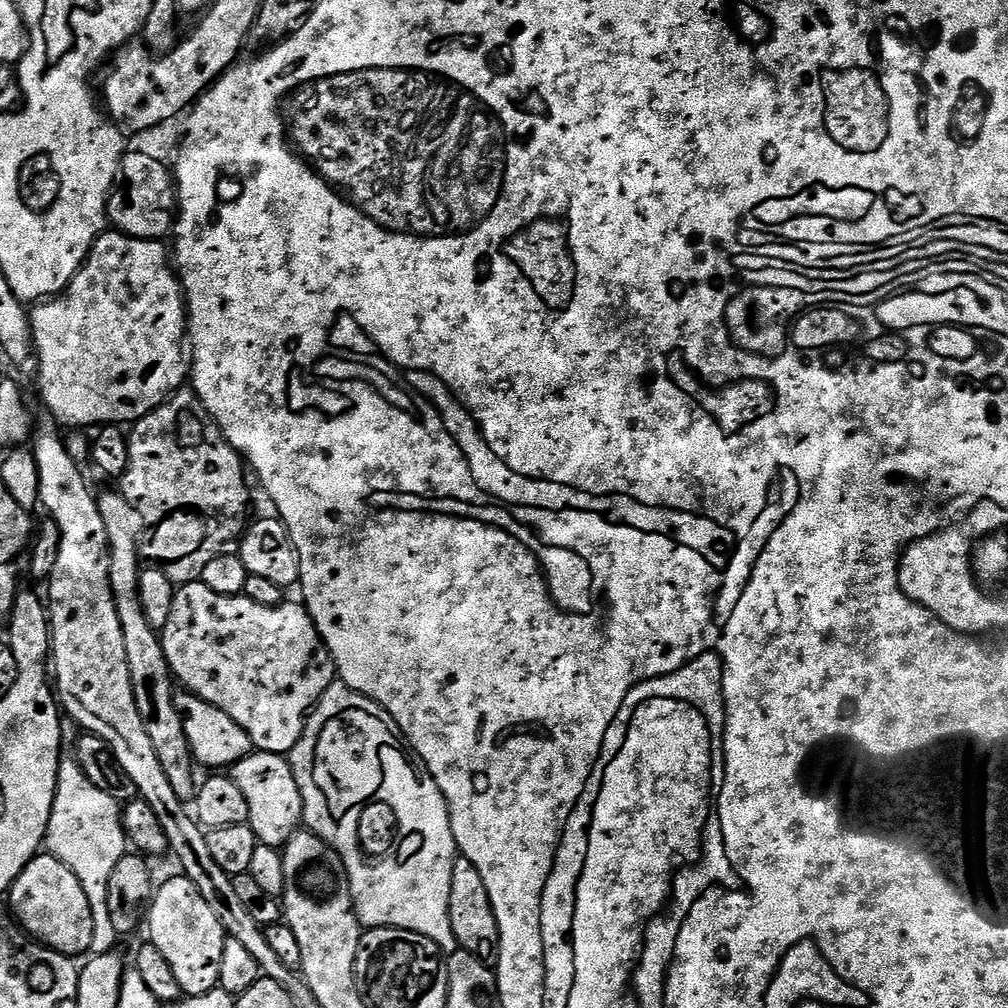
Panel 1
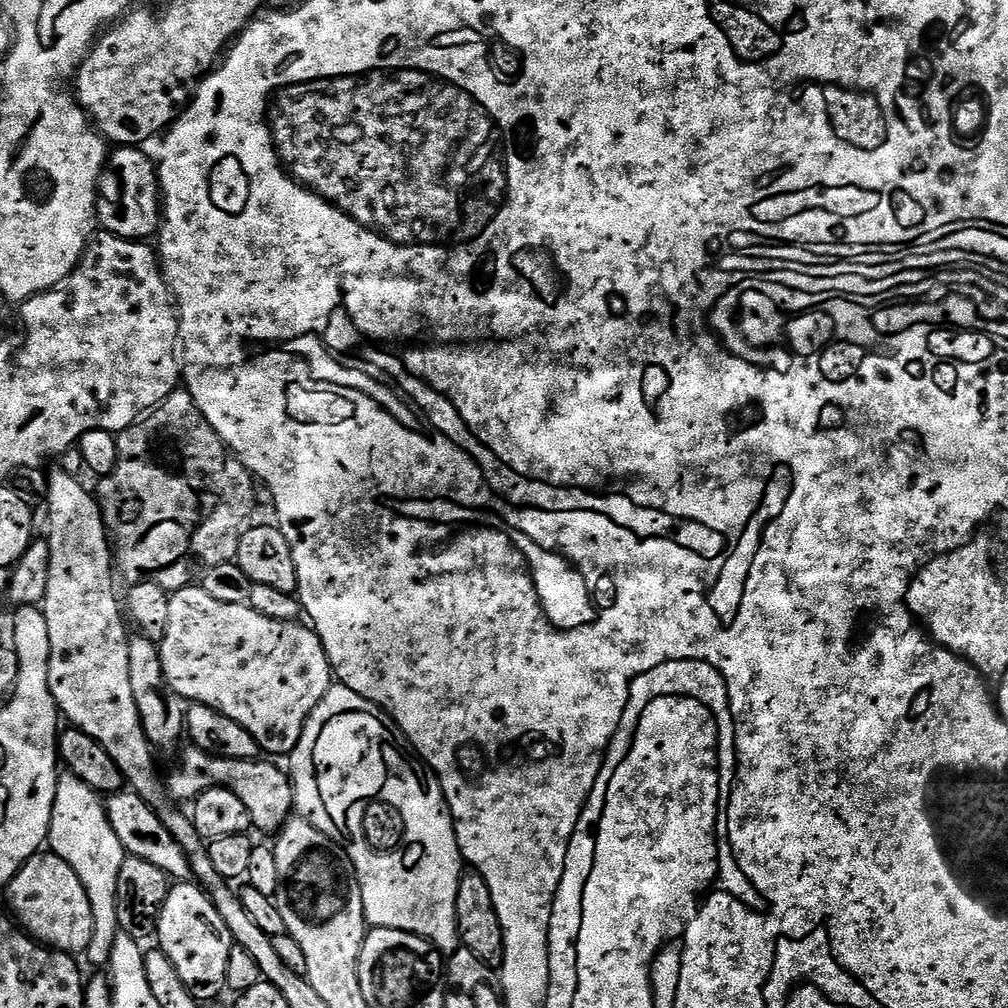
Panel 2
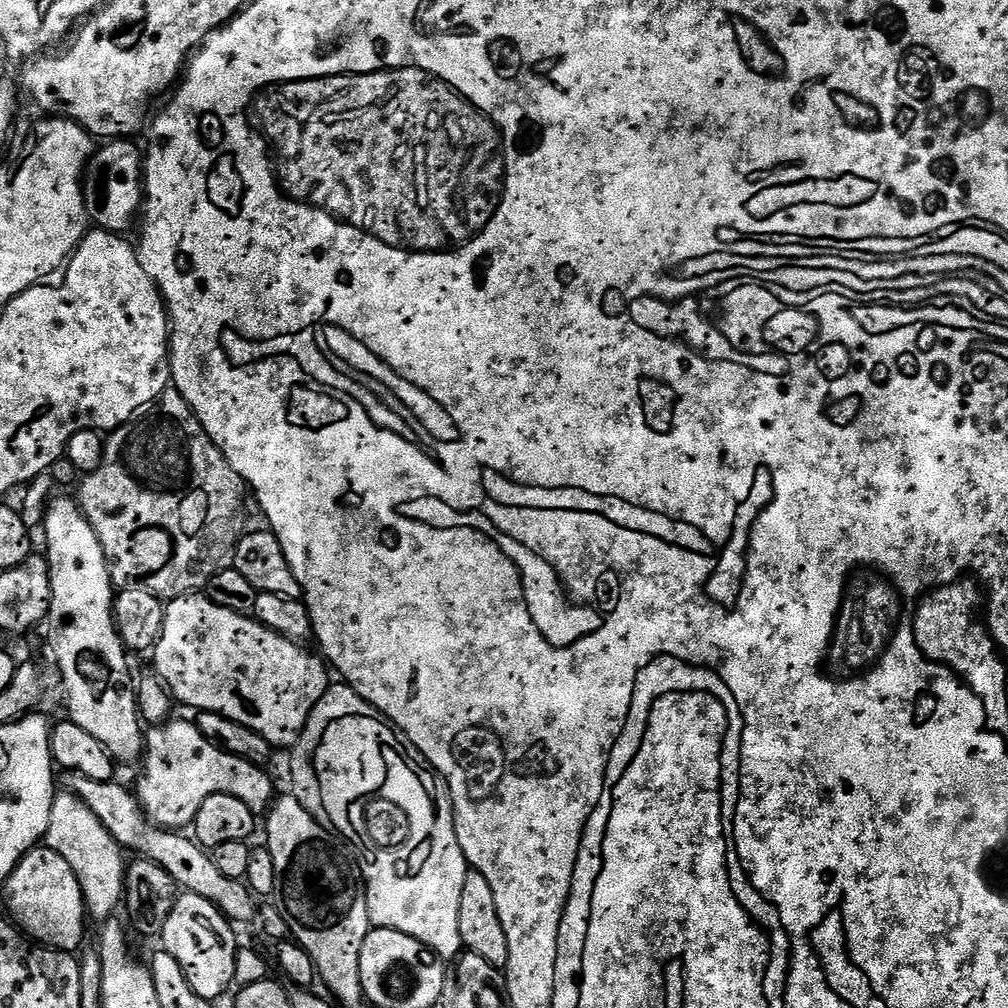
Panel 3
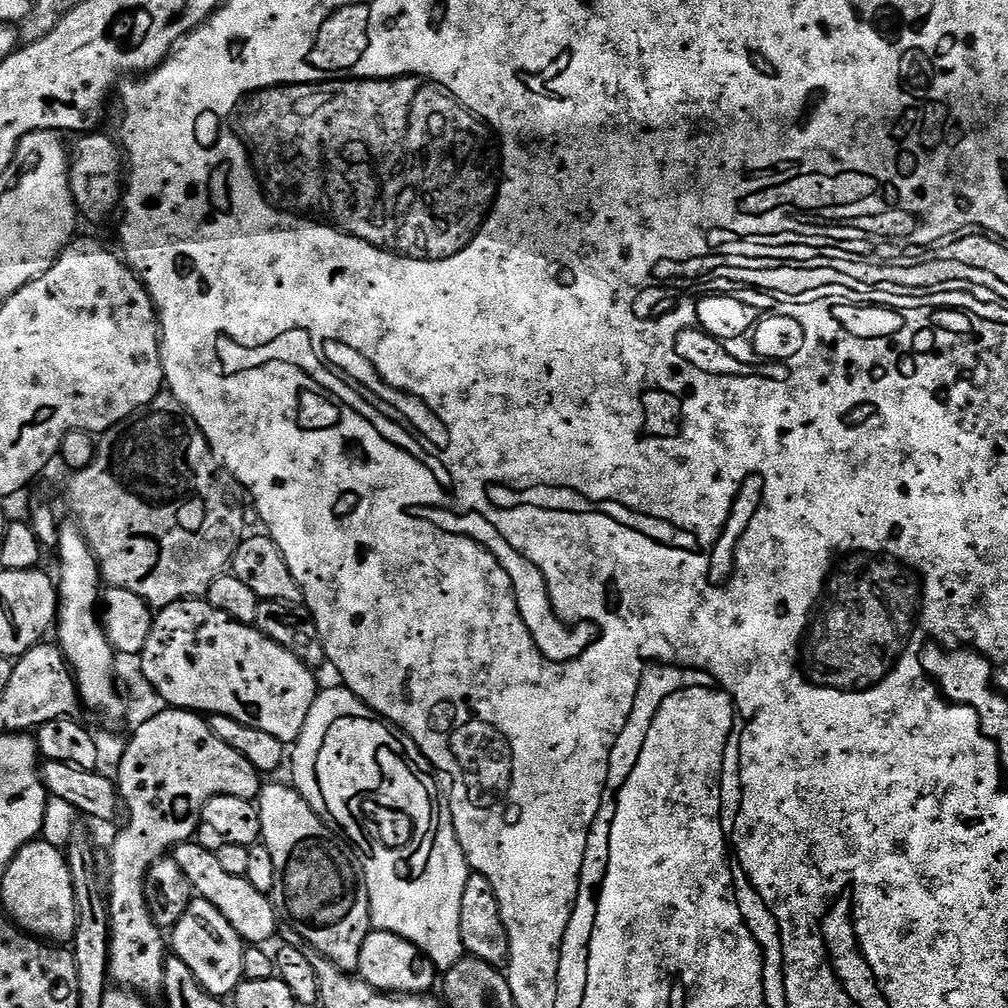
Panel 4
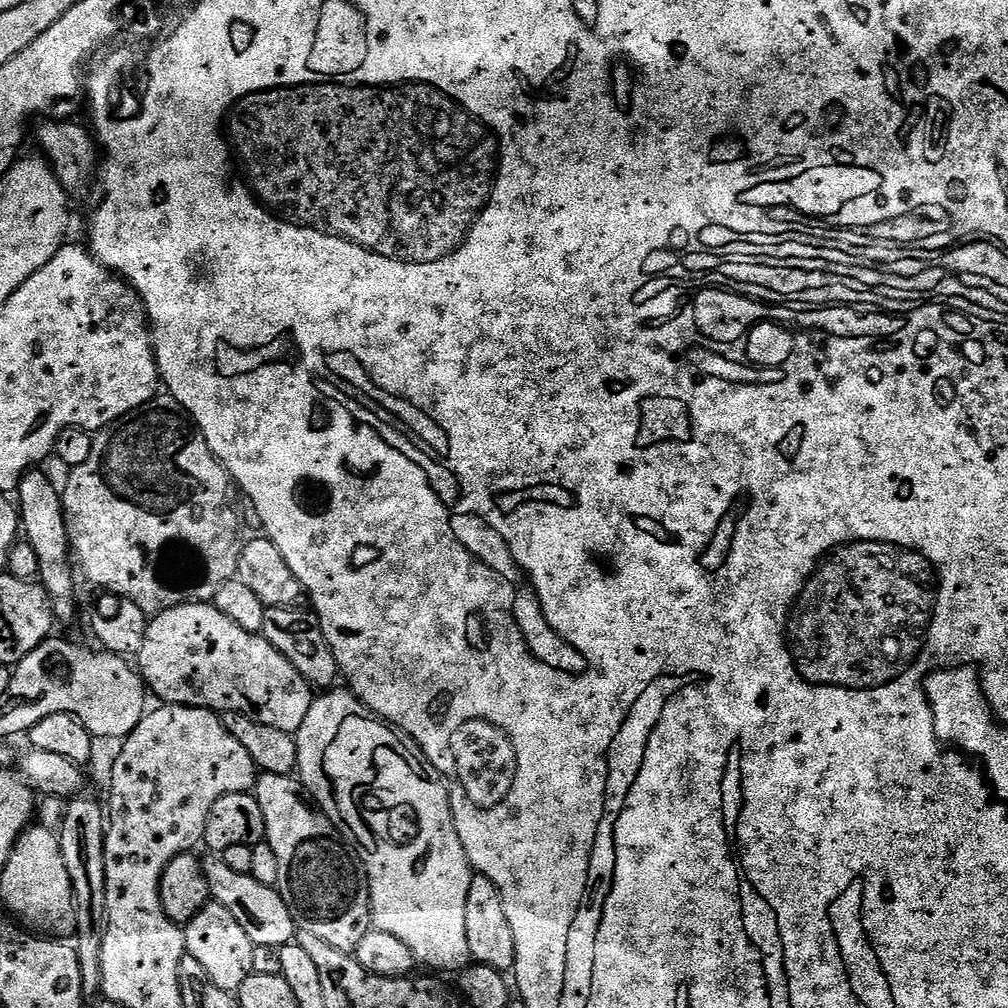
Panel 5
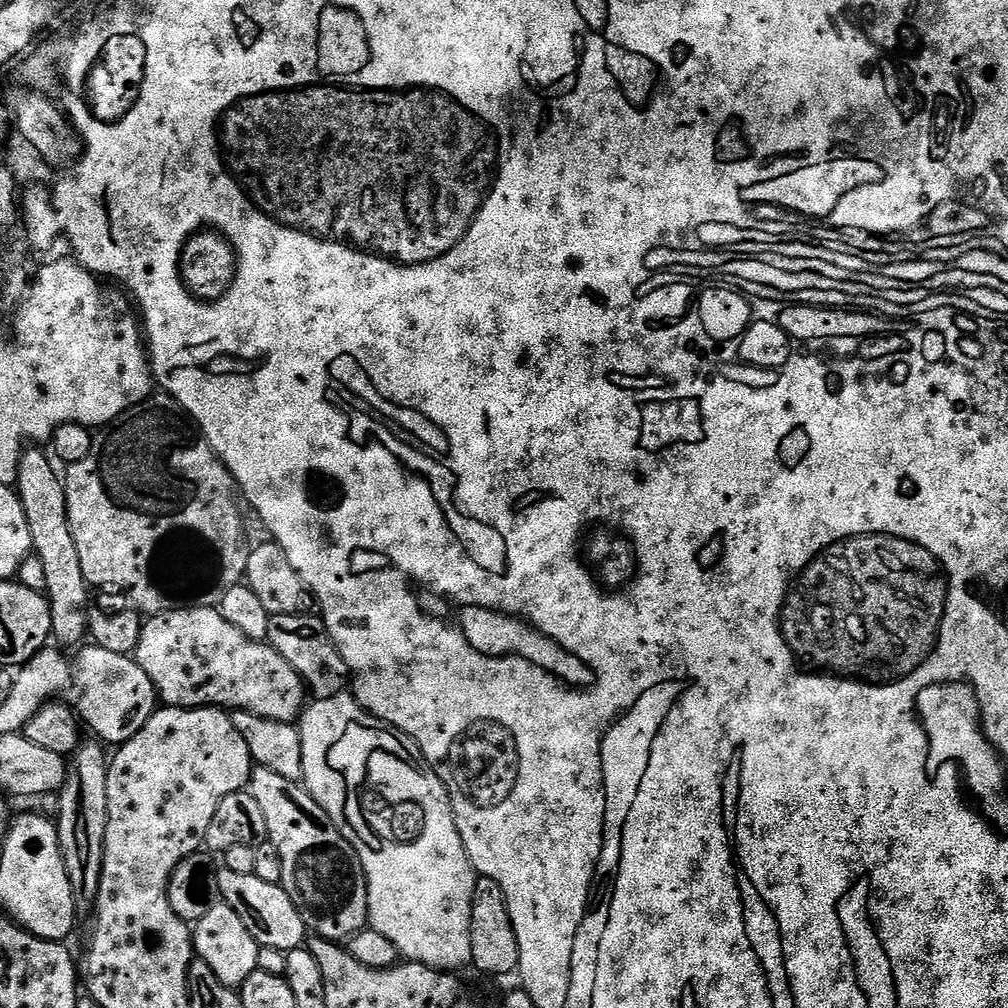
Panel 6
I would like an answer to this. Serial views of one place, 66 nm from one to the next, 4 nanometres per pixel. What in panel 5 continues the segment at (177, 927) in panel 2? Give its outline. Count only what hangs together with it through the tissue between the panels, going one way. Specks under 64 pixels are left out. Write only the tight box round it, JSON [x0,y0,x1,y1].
[183,902,256,993]

